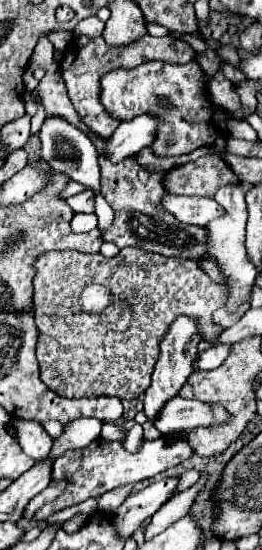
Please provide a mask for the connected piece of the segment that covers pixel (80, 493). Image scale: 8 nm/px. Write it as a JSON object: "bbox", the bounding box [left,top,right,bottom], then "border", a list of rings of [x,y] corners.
{"bbox":[52,434,194,508],"border":[[[166,434],[166,436],[160,436],[158,440],[152,440],[152,442],[144,440],[140,452],[136,452],[136,454],[130,454],[128,450],[124,450],[124,446],[120,442],[112,442],[112,440],[104,440],[104,438],[92,440],[84,448],[64,452],[54,462],[52,478],[54,480],[70,478],[70,490],[66,490],[66,494],[62,494],[62,498],[58,498],[52,504],[56,504],[58,508],[68,508],[80,504],[88,498],[98,498],[116,486],[134,484],[134,482],[152,478],[172,466],[178,466],[180,462],[184,462],[192,454],[194,454],[194,448],[190,446],[190,442],[184,434]]]}

